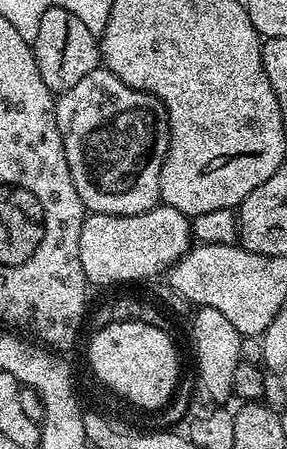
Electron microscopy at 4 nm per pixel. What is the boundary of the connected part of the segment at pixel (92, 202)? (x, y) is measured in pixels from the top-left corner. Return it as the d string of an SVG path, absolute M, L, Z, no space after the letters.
M104 69L87 73L87 77L83 77L83 81L71 85L71 89L60 92L56 96L55 102L57 104L57 128L63 137L67 165L71 169L71 181L75 181L75 189L79 193L81 204L90 212L98 215L134 215L135 213L143 213L144 211L151 210L152 207L158 206L161 198L159 173L161 172L161 166L169 148L169 118L165 112L165 106L159 102L155 102L153 96L147 94L145 91L131 89L123 81L119 81L119 77L115 77L115 73Z

